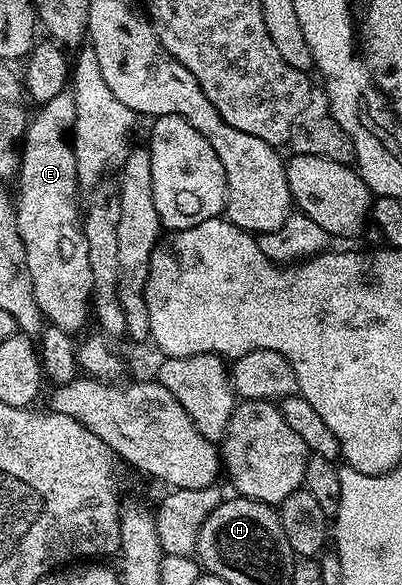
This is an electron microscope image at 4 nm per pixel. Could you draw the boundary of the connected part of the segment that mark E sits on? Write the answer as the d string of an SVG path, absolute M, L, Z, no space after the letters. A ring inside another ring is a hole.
M62 91L37 110L22 137L16 172L17 230L24 241L33 295L43 317L49 325L76 334L90 318L94 281L88 259L87 236L82 228L82 214L73 196L78 189L78 164L67 134L75 120L73 93Z

